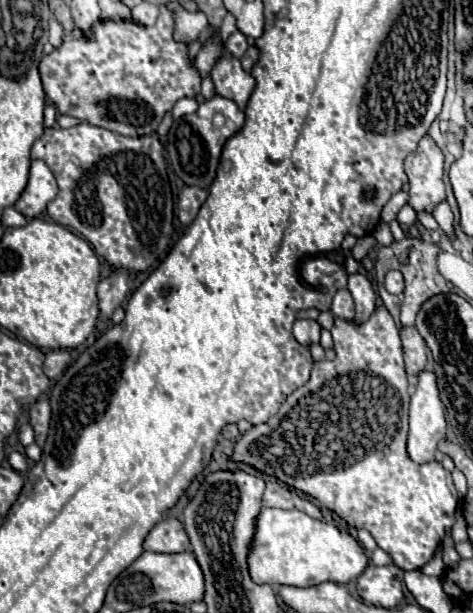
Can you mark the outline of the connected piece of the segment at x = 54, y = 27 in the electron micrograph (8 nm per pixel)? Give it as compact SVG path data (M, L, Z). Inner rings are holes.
M50 18L50 22L48 22L48 32L50 32L50 38L48 38L50 44L52 44L52 46L60 46L64 28L62 28L62 24L60 24L56 18Z

